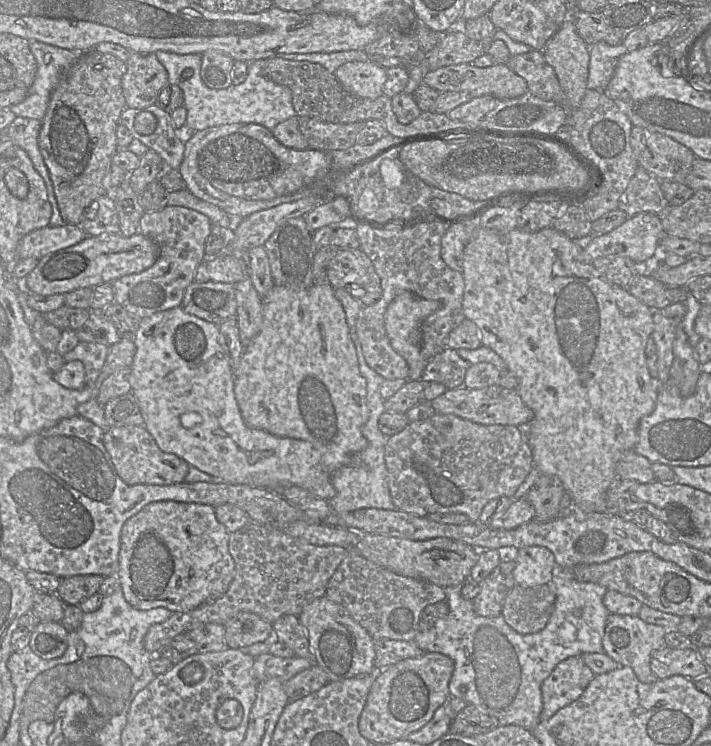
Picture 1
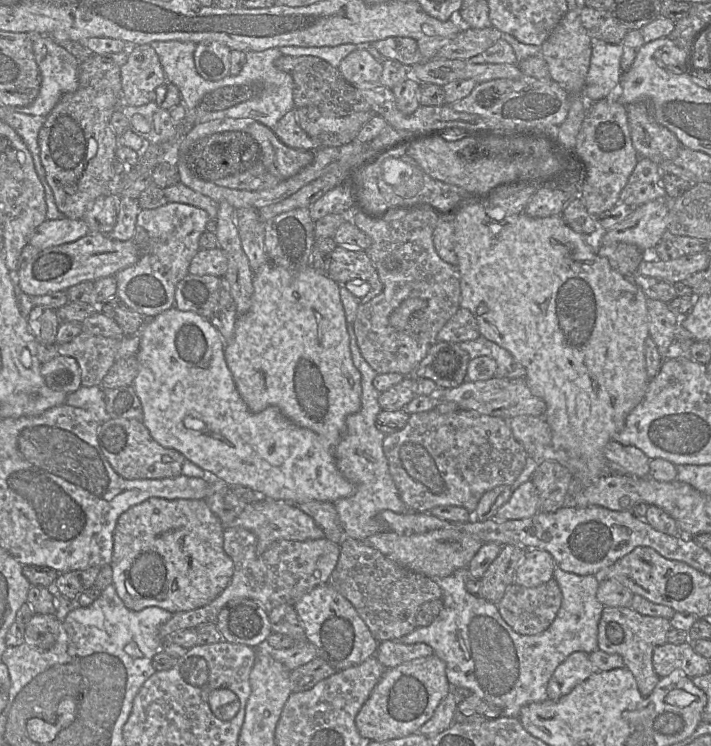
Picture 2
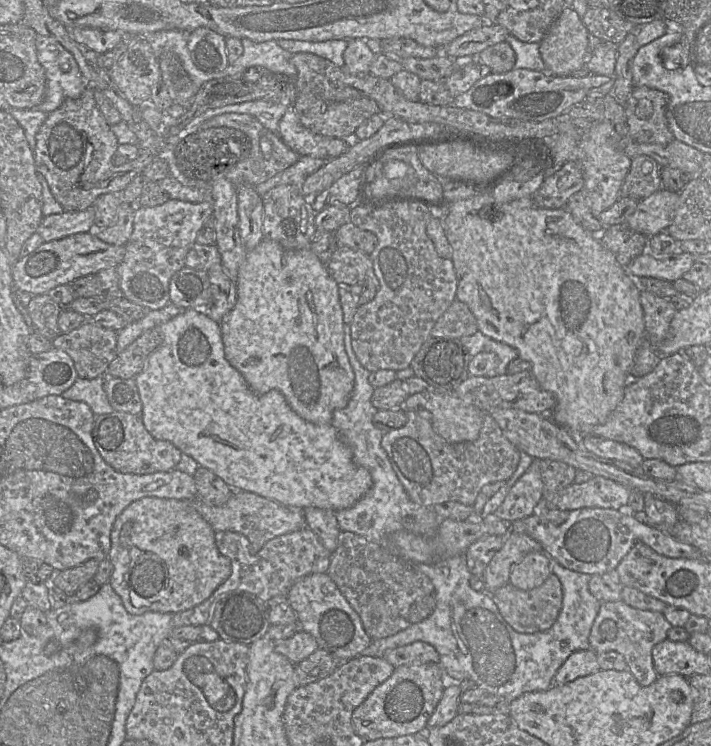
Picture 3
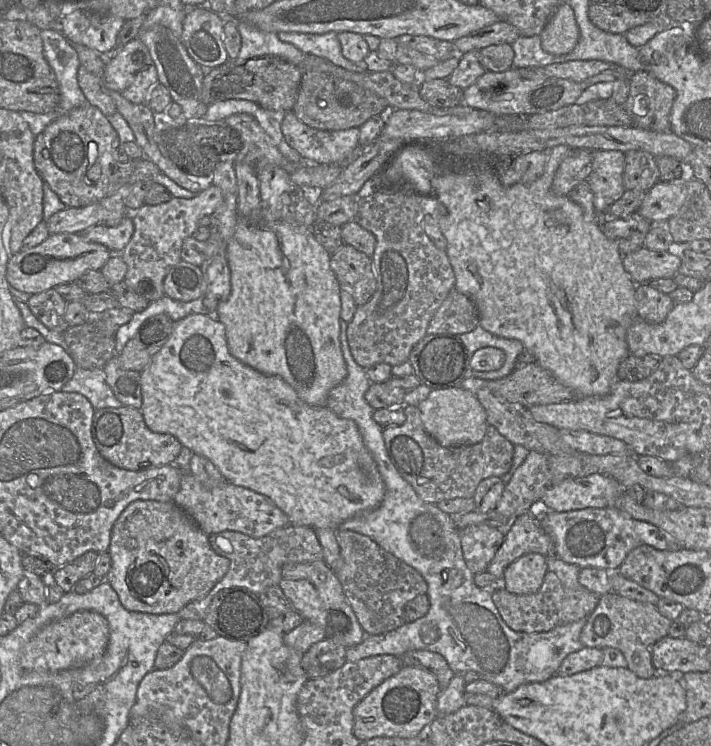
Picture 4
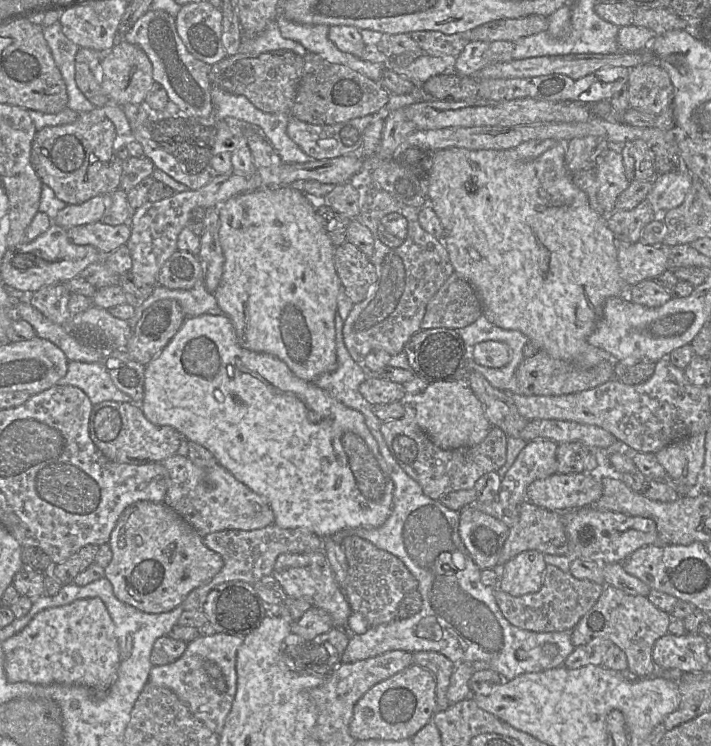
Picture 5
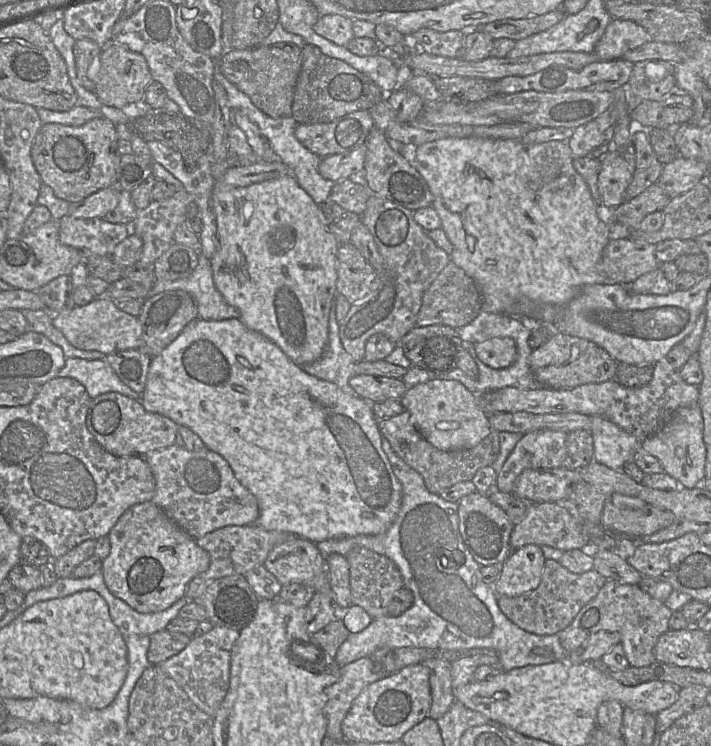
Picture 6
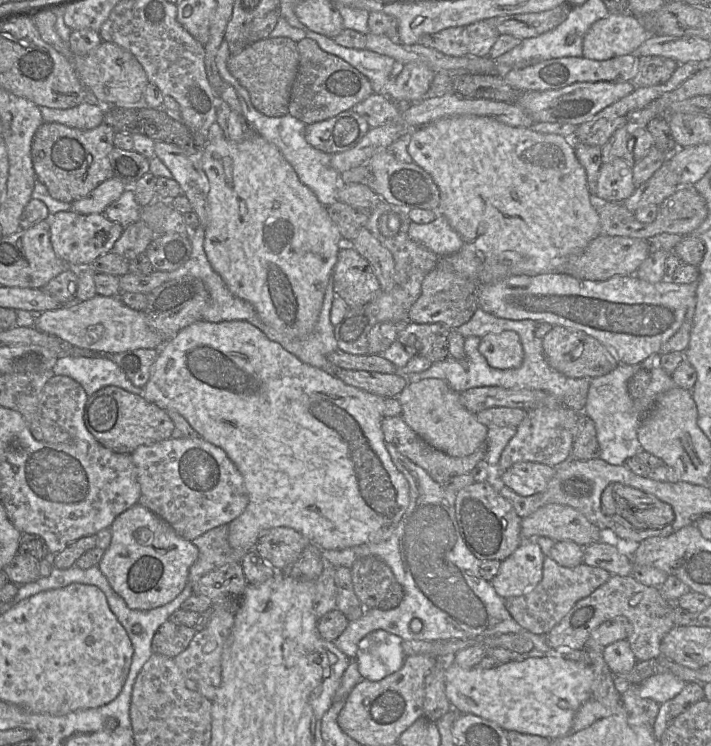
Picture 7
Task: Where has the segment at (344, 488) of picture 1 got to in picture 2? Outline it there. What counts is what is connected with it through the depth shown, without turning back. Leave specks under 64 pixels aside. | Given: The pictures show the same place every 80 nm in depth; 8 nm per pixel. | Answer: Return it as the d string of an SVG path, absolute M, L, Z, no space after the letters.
M347 325L350 338L350 350L353 364L361 374L361 408L358 412L347 416L345 430L334 447L336 466L341 475L355 486L355 493L347 498L338 499L333 503L344 534L347 537L366 540L372 535L387 532L380 513L390 510L405 514L410 510L399 496L389 471L388 461L383 452L385 434L377 429L376 418L381 407L378 402L380 392L373 386L373 379L378 375L362 357L352 325Z

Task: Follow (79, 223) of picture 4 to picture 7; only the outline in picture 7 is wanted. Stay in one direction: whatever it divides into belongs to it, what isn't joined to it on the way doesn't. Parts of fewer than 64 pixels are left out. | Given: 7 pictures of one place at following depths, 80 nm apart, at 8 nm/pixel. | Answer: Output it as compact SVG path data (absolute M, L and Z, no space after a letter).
M113 176L85 197L72 202L71 211L82 215L103 214L105 209L118 200L126 189L126 185Z

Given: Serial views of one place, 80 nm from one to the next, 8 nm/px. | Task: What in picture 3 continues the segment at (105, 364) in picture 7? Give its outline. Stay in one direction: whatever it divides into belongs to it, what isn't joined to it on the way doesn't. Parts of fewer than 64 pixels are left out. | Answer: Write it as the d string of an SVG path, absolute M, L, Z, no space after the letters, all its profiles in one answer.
M104 376L94 379L82 379L78 377L75 383L62 396L72 401L86 403L95 415L108 414L113 412L106 392L104 390Z

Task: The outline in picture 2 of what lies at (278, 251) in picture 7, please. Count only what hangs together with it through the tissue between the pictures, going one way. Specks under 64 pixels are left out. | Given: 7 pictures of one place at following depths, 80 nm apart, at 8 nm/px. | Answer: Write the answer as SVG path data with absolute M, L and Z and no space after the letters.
M268 261L254 273L253 288L251 308L246 314L237 317L233 338L224 347L225 360L238 393L251 412L258 413L269 406L276 406L284 416L298 426L310 429L324 437L334 449L344 433L347 416L360 410L362 393L361 374L352 360L346 316L339 294L340 284L332 280L328 274L317 271L311 265L303 270L291 271Z

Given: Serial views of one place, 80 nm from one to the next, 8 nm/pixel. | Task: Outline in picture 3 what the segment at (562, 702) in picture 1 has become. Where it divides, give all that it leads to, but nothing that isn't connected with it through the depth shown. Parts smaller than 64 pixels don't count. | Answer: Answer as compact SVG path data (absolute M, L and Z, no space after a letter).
M591 649L572 653L557 670L552 686L561 686L597 672L599 669L597 653Z

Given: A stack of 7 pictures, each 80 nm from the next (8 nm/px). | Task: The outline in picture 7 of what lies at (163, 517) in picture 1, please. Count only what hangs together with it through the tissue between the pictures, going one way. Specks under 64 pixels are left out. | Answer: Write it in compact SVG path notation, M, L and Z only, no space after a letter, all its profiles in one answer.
M140 504L118 515L109 528L111 542L98 567L130 609L149 611L171 602L182 592L188 583L189 570L199 554L191 541L180 537L166 522Z

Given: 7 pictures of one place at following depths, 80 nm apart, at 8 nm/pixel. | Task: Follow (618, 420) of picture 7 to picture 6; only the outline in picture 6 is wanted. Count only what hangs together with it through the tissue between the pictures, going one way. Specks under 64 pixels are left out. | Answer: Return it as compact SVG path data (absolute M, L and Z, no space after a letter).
M603 416L590 418L593 460L613 470L622 470L624 464L631 461L634 453L641 448L641 441Z

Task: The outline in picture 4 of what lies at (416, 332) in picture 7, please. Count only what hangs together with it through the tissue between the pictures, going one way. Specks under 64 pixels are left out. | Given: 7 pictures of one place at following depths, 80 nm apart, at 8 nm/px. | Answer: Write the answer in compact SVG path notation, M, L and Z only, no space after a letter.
M427 334L410 352L408 361L415 375L422 384L431 389L442 389L459 386L466 378L466 372L470 369L471 354L462 344L459 335L453 334Z

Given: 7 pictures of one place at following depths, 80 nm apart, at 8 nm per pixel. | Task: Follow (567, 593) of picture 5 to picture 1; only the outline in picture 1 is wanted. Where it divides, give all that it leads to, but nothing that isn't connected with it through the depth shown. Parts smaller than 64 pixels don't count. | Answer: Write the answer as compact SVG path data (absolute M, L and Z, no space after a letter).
M550 583L537 587L516 584L503 601L501 616L519 634L536 633L548 623L555 600Z

